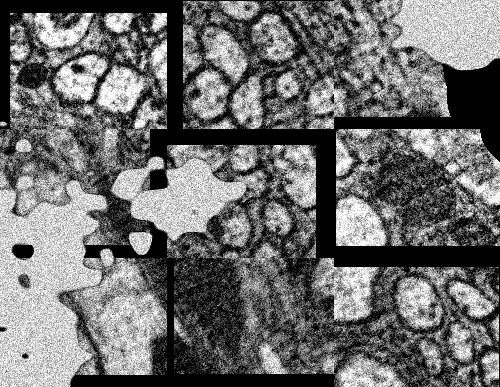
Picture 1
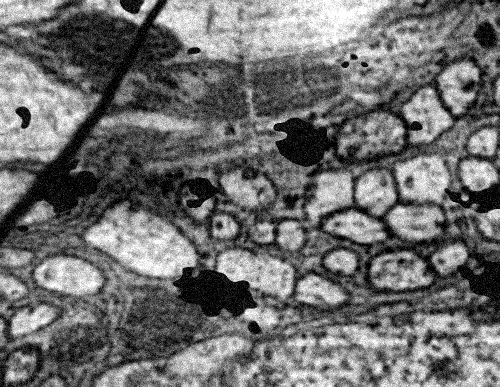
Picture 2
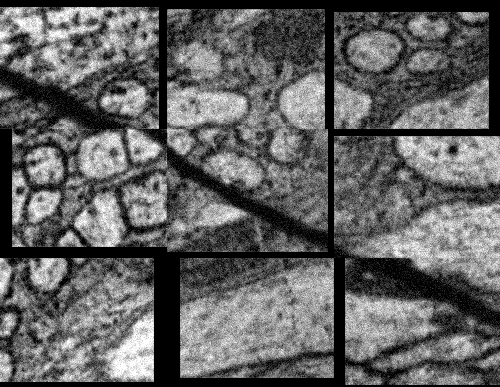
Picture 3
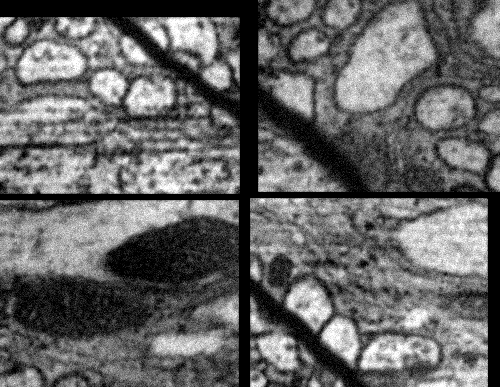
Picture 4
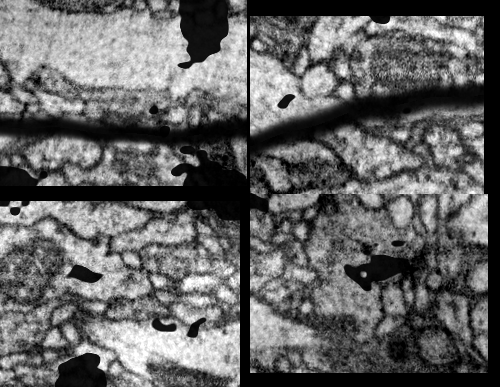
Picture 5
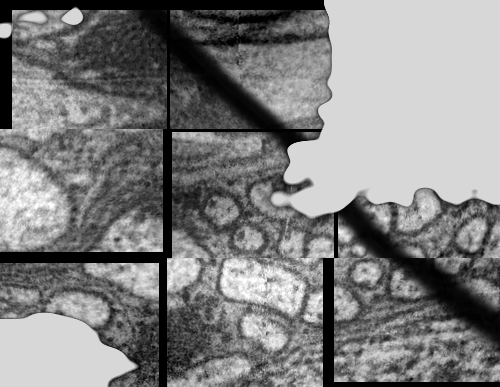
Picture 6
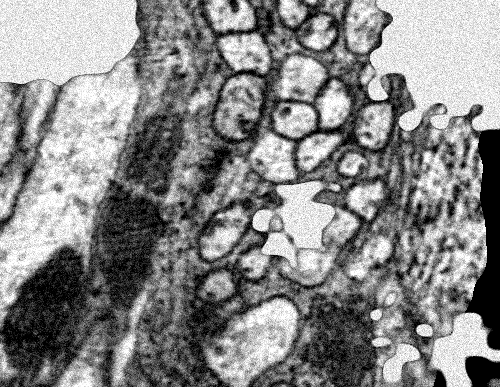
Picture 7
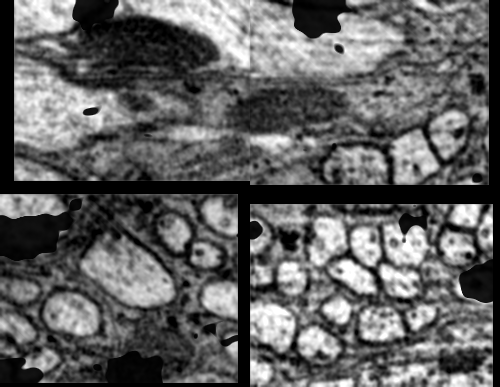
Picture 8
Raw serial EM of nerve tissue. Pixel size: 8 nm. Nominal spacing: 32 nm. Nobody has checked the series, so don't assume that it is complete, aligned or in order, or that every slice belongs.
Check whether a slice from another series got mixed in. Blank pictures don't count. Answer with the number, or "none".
5

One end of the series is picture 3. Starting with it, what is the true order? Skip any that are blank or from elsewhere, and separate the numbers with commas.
3, 8, 2, 6, 7, 1, 4

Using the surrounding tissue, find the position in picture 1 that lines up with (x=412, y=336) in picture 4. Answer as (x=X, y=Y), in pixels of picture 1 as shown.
(x=123, y=133)

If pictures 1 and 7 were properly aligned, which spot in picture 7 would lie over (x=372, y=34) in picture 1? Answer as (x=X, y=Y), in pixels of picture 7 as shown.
(x=454, y=233)

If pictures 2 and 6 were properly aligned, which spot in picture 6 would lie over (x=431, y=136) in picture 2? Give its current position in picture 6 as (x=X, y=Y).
(x=417, y=228)

